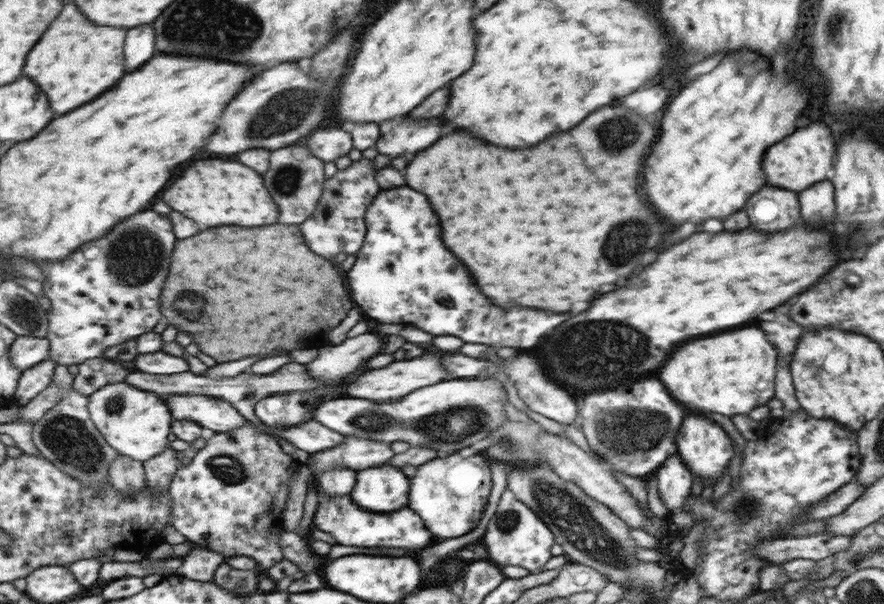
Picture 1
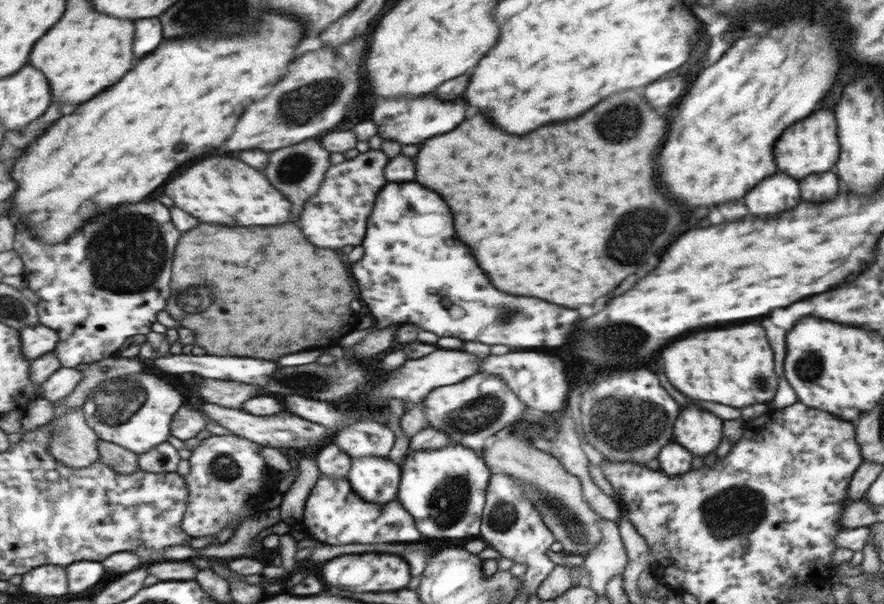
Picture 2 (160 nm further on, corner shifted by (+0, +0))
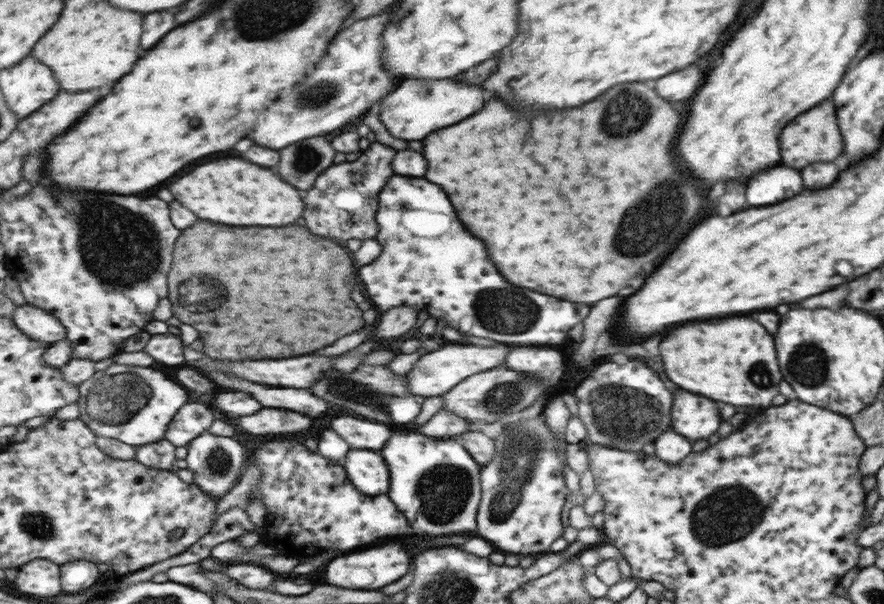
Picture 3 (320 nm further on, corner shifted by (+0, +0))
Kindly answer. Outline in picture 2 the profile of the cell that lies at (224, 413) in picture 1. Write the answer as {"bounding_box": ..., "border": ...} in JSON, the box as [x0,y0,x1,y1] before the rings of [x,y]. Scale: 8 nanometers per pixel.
{"bounding_box":[200,404,329,449],"border":[[[203,404],[200,410],[212,425],[224,427],[235,435],[243,436],[253,442],[273,448],[303,449],[307,446],[315,446],[323,440],[323,436],[329,436],[329,430],[321,424],[301,418],[287,410],[273,416],[255,416],[245,409],[225,408],[220,404]]]}

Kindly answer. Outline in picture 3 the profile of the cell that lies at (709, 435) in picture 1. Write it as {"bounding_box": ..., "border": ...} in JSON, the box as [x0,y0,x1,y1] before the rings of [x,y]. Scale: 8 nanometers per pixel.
{"bounding_box":[671,392,719,442],"border":[[[675,392],[675,408],[671,407],[671,429],[689,442],[711,436],[719,426],[719,412],[713,400],[691,392]]]}

